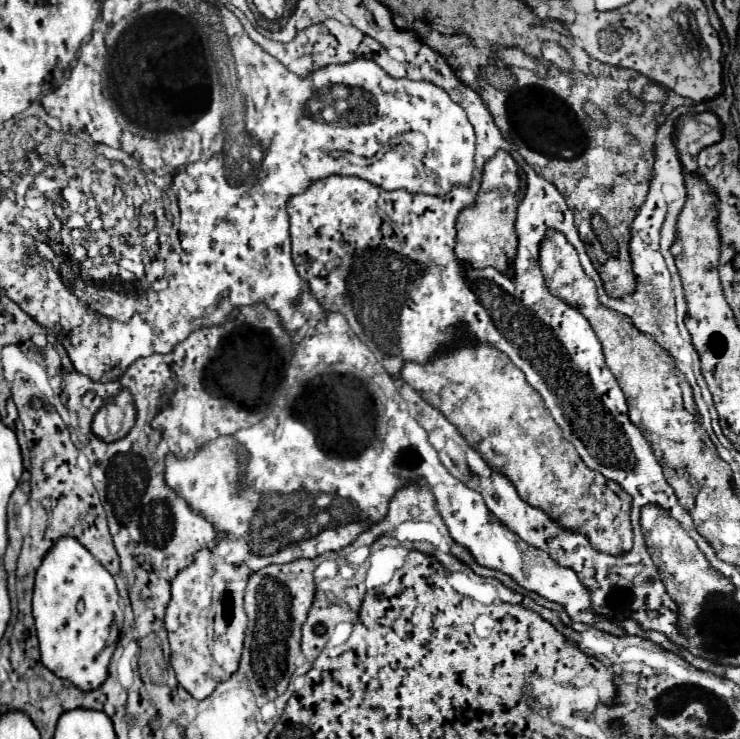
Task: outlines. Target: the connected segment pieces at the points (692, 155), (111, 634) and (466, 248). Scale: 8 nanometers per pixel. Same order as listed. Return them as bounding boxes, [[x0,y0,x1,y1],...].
[[676,112,722,172],[32,538,124,692],[454,150,526,274]]

